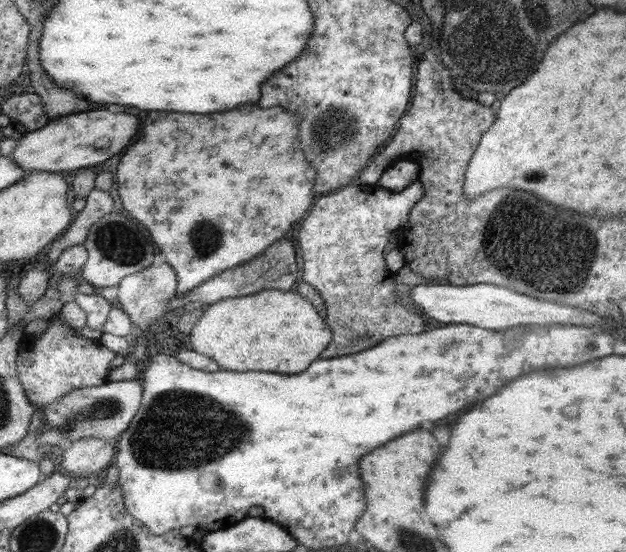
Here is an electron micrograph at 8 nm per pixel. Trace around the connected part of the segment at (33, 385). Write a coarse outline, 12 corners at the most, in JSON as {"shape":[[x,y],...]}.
{"shape":[[61,320],[17,358],[35,410],[103,385],[114,351]]}

